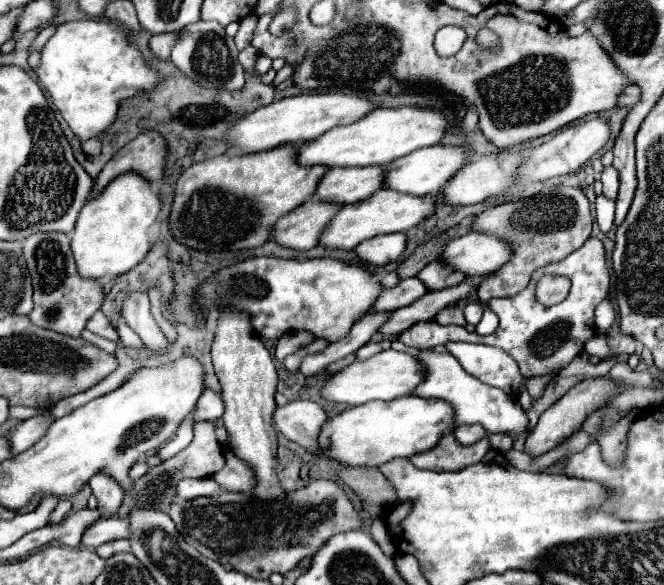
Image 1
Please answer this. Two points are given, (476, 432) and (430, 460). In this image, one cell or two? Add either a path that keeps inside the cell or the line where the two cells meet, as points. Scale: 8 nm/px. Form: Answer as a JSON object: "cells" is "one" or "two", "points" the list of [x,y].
{"cells":"two","points":[[452,430],[456,440],[462,446],[475,444],[483,437],[487,437]]}

